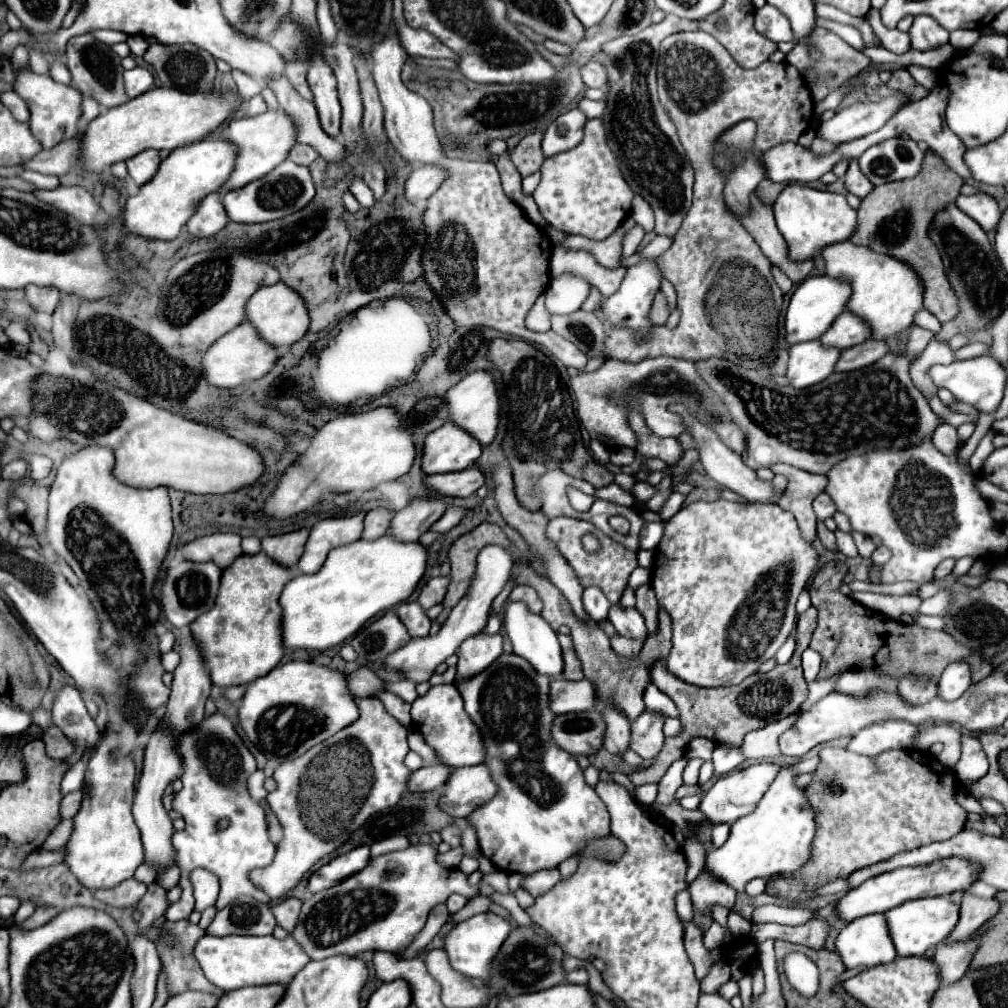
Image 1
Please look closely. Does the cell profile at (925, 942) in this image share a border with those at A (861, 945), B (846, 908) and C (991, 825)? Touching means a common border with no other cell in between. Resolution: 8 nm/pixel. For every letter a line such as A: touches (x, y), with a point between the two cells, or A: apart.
A: touches (889, 935)
B: touches (915, 898)
C: apart

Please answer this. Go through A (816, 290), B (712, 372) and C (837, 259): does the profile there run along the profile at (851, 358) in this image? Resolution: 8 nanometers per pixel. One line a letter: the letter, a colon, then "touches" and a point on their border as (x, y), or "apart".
A: apart
B: touches (864, 367)
C: touches (877, 340)

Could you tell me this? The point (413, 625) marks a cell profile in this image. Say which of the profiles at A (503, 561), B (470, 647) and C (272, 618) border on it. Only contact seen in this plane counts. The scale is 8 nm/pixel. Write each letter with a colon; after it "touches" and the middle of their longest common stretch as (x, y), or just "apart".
A: touches (420, 636)
B: apart
C: apart

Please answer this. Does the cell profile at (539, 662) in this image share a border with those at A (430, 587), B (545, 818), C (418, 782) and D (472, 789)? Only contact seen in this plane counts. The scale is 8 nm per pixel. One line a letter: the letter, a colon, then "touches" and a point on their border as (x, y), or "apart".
A: apart
B: touches (531, 666)
C: apart
D: apart

